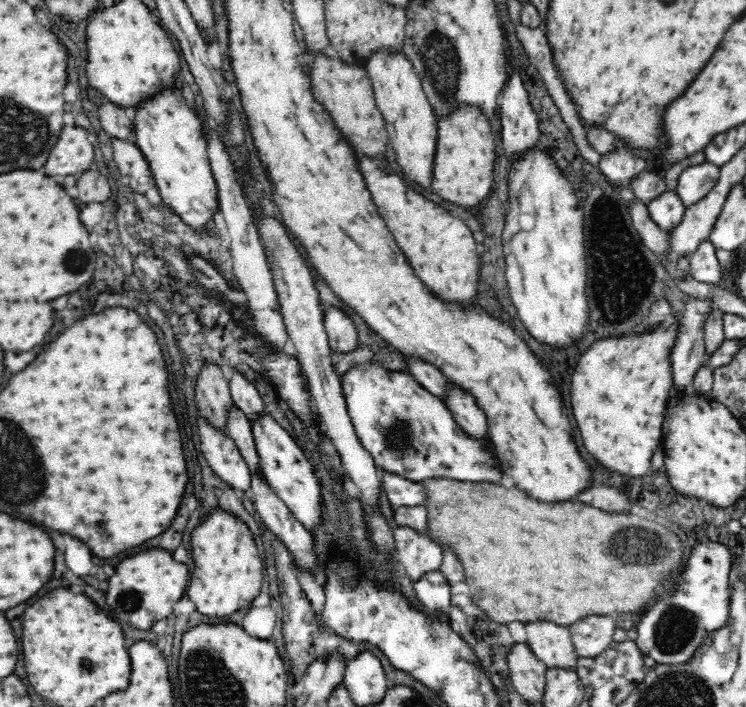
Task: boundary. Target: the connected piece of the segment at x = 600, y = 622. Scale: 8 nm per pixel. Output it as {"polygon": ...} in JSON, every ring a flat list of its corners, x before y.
{"polygon":[[590,615,568,626,579,657,594,658,613,644,616,624,610,615]]}

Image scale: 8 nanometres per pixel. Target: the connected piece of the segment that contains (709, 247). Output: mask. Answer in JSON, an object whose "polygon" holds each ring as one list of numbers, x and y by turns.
{"polygon":[[708,238,689,256,689,272,696,281,717,284,724,274,724,269,716,259,716,249]]}

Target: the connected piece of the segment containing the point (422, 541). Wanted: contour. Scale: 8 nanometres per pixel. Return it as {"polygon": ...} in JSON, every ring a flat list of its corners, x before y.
{"polygon":[[393,526,392,530,395,558,402,562,412,582,418,582,424,574,441,567,442,548,435,540,408,526]]}

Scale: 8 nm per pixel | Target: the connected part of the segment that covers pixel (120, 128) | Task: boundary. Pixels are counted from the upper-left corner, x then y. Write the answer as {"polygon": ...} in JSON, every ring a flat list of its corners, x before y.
{"polygon":[[104,99,104,102,99,106,98,113,101,128,111,138,119,138,120,140,133,139,133,113,130,110]]}

